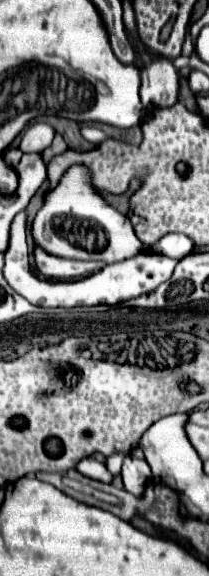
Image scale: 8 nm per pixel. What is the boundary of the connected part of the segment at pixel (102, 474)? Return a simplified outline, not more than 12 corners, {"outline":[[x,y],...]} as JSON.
{"outline":[[93,457],[81,459],[77,471],[89,479],[111,483],[113,475]]}

